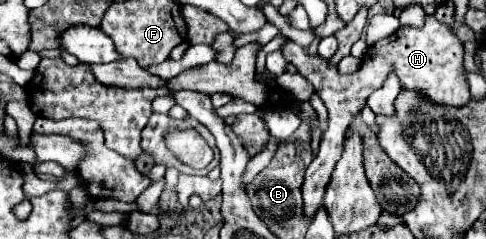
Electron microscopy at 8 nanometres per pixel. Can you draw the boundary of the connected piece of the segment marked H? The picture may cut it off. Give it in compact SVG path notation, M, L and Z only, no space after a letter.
M428 16L428 22L422 28L412 28L412 26L400 26L392 36L376 42L374 46L368 48L366 58L362 60L362 66L354 74L340 76L336 66L328 66L326 60L320 56L308 56L304 48L296 46L294 42L286 42L282 46L284 56L298 68L300 74L304 74L316 88L316 94L322 98L322 102L328 108L328 128L322 134L322 142L318 148L316 158L310 162L304 174L304 184L302 184L302 198L304 198L304 218L312 218L316 212L316 206L320 206L322 196L324 196L324 186L328 184L328 178L334 170L334 164L340 158L342 142L344 142L344 130L352 124L352 118L362 110L366 104L368 96L382 86L386 74L394 70L400 78L402 88L406 90L420 90L428 98L440 104L452 104L452 106L462 106L464 102L470 100L470 90L468 84L462 76L464 66L464 44L458 40L454 30L448 24L438 22L434 16Z

